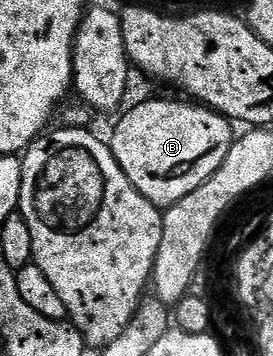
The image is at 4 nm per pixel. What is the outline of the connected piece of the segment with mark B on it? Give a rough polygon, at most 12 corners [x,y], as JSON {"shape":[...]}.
{"shape":[[140,102],[112,154],[161,208],[210,180],[234,141],[203,104]]}

